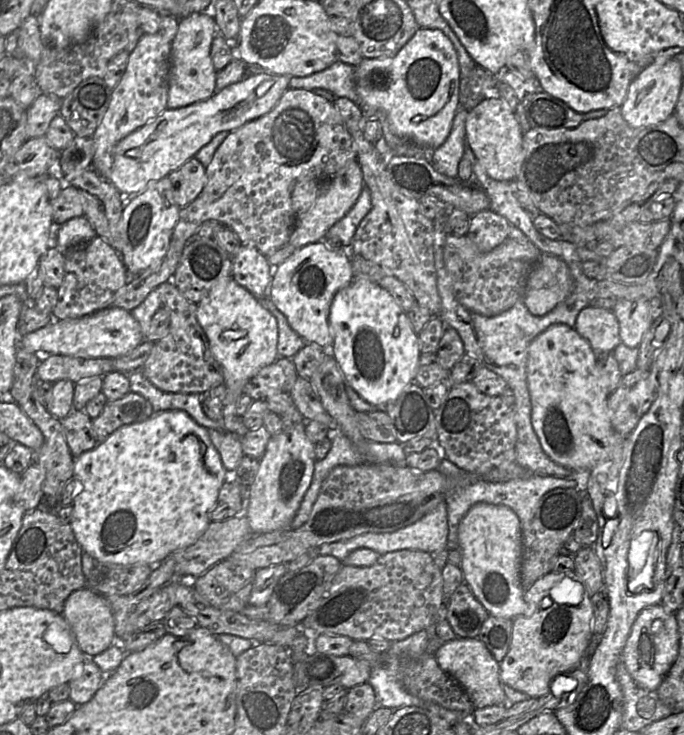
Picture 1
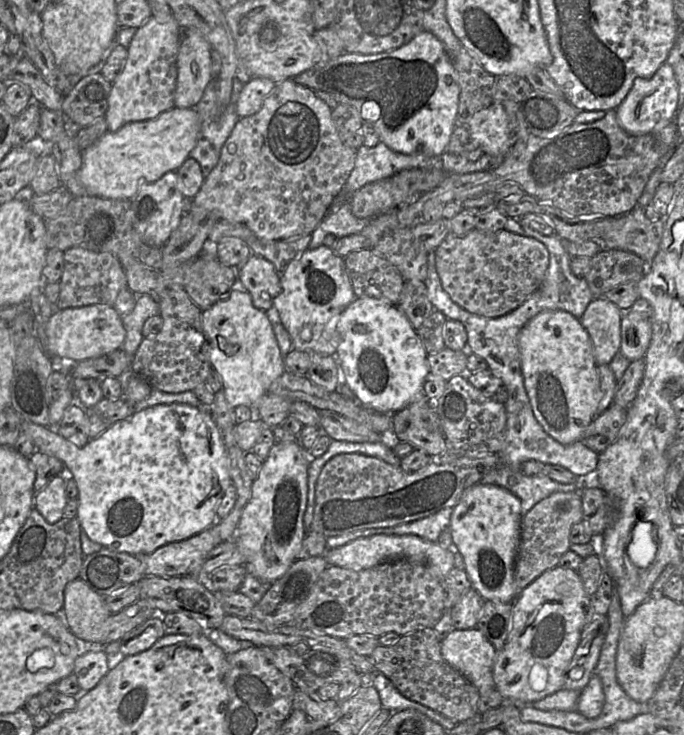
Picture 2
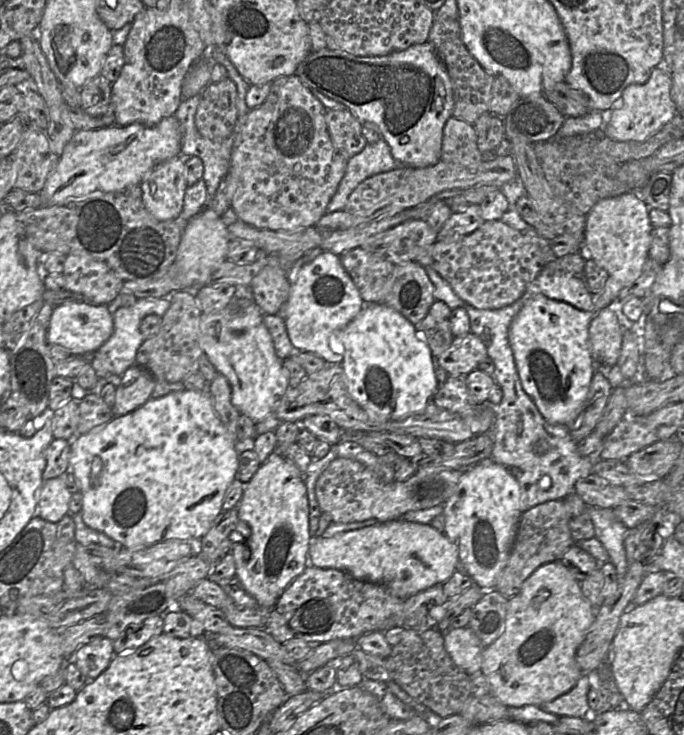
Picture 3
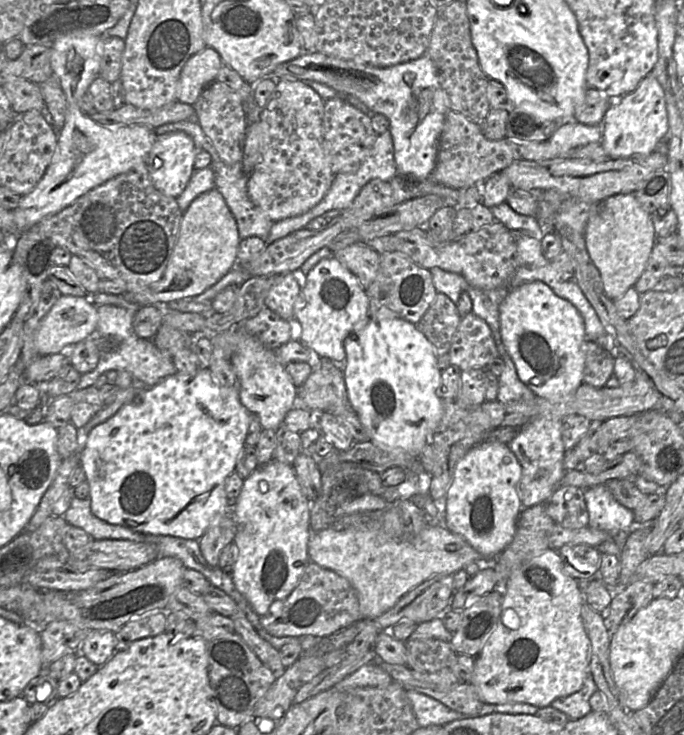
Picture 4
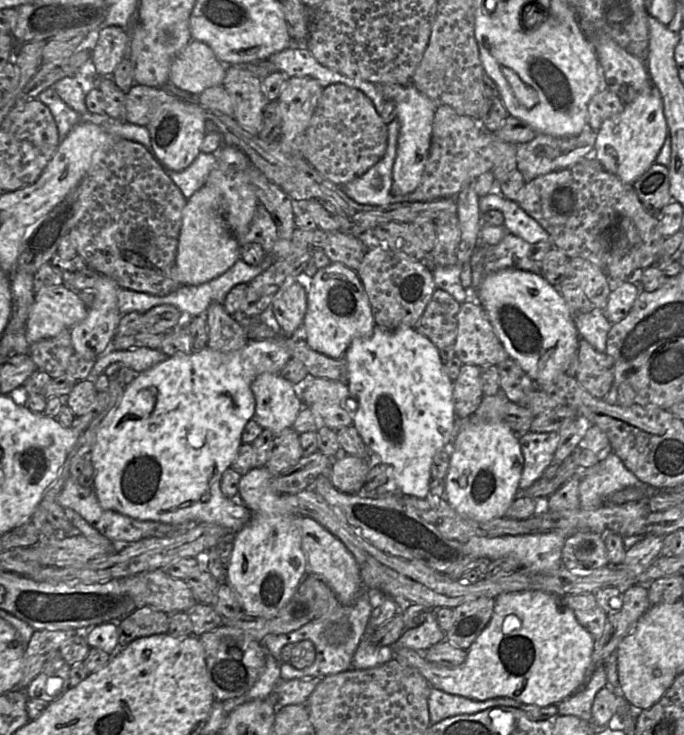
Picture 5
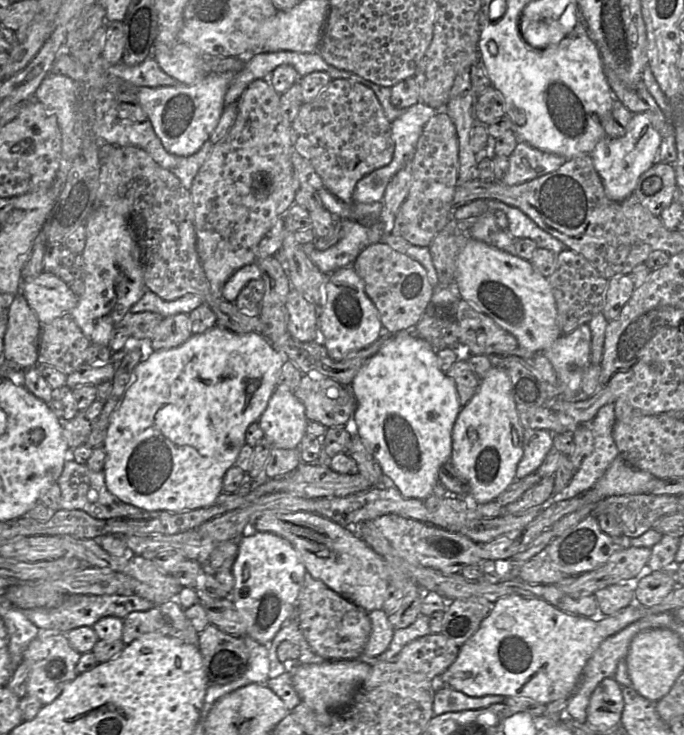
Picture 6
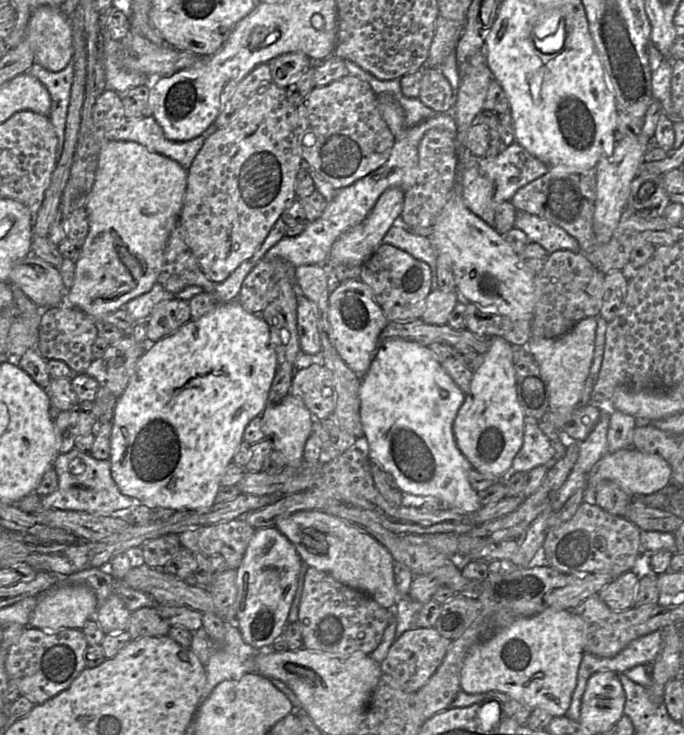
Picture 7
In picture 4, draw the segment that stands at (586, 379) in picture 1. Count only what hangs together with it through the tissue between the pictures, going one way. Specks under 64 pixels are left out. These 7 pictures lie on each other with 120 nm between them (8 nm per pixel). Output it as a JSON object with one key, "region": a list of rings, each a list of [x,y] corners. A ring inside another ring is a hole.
{"region":[[[532,281],[511,290],[501,302],[499,313],[503,344],[513,360],[518,378],[535,396],[560,402],[584,383],[587,337],[584,320],[572,303],[556,295],[544,282]]]}

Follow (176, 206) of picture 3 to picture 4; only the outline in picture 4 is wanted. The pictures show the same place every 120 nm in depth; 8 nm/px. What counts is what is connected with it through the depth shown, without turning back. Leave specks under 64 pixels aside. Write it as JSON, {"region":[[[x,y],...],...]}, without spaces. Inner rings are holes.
{"region":[[[184,132],[157,135],[149,153],[147,169],[157,190],[177,198],[187,186],[193,172],[196,147]]]}

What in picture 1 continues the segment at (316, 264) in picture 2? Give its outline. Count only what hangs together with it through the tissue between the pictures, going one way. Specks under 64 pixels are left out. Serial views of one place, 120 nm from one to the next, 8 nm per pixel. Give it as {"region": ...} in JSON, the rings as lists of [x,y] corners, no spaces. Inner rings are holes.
{"region":[[[325,240],[308,244],[274,267],[269,298],[286,317],[290,327],[306,341],[329,349],[333,333],[329,313],[335,294],[353,281],[351,259],[329,248]]]}

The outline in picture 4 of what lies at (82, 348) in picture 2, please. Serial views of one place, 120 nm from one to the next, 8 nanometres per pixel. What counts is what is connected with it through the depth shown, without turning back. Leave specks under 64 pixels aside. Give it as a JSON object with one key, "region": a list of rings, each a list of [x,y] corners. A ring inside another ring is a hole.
{"region":[[[61,295],[40,323],[35,337],[37,355],[67,352],[73,345],[93,335],[97,325],[97,308],[89,297]]]}

